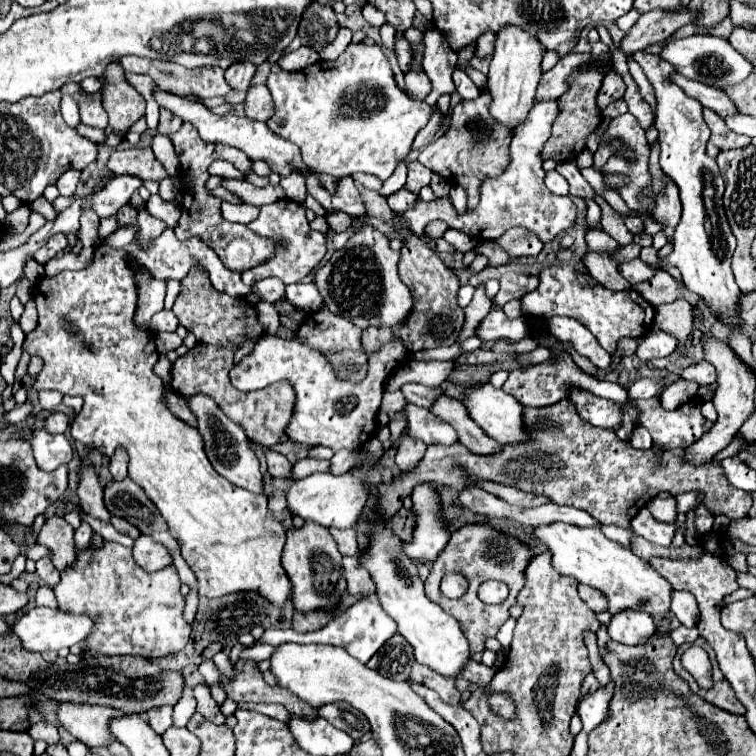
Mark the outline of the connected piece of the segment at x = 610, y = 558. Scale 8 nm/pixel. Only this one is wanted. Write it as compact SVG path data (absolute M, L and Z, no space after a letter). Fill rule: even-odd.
M551 523L533 527L533 537L551 551L551 565L563 577L573 577L583 585L603 589L609 597L609 613L619 609L643 609L651 615L665 615L671 603L671 585L651 565L619 543L607 539L599 527L581 529L567 523Z

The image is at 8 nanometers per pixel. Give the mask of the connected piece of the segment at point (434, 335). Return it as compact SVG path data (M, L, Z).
M399 229L403 247L401 247L401 259L399 259L399 277L405 281L413 295L413 309L407 315L407 319L401 323L401 327L396 333L390 328L379 328L370 326L363 330L361 342L367 353L377 351L383 343L391 341L393 337L403 337L403 344L413 353L431 347L449 347L457 339L465 315L457 307L457 289L459 289L459 279L455 273L443 265L439 255L429 247L429 243L423 237L417 237L411 233L411 229Z

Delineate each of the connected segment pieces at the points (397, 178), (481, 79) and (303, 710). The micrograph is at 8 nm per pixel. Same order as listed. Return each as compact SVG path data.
M403 163L403 165L399 165L395 171L393 171L393 175L385 181L385 185L383 185L383 189L379 191L383 197L389 197L391 193L395 193L395 191L399 191L403 185L405 185L405 175L407 175L407 165Z
M470 64L465 65L464 71L475 83L475 85L477 85L481 91L484 91L487 84L487 76L482 72L472 68Z
M239 659L237 667L239 673L229 681L221 675L221 683L225 687L227 697L233 701L253 701L253 703L281 703L285 709L299 717L317 717L315 707L309 707L305 701L299 701L293 693L287 693L283 687L271 687L263 681L261 673L255 669L255 663Z

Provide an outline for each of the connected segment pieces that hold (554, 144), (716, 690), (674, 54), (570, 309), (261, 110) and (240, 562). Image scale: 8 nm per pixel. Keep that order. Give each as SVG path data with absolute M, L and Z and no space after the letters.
M603 53L599 57L593 57L591 61L587 61L585 65L577 67L575 73L569 75L567 85L569 89L557 99L559 103L559 113L553 121L553 129L551 129L551 137L547 139L547 143L543 145L543 153L541 159L553 159L557 163L561 161L571 161L573 157L577 157L585 147L587 147L587 137L599 127L599 123L603 121L601 117L601 109L597 105L597 93L601 87L601 81L605 77L607 67L613 65L611 53Z
M697 637L697 641L695 641L693 645L699 645L699 647L703 647L703 649L709 653L709 659L711 659L711 665L713 665L713 687L711 687L711 689L701 689L701 687L697 685L697 681L679 665L681 653L677 653L675 659L673 659L673 669L675 669L675 673L677 673L679 677L687 679L691 691L697 693L701 699L709 701L711 705L715 705L715 707L719 707L719 709L723 709L723 711L727 711L727 713L743 715L743 705L739 705L739 701L737 701L733 689L731 689L731 685L727 685L727 679L725 679L723 673L719 671L717 659L715 659L715 651L711 649L711 645L707 645L707 641L703 641L703 637Z
M691 35L691 37L679 39L679 41L669 41L665 45L665 49L661 51L661 57L665 61L671 61L671 65L675 65L677 73L681 73L683 77L705 83L705 85L721 89L721 91L743 83L753 73L753 65L741 53L737 53L729 45L727 39L715 37L715 35Z
M581 259L569 261L565 265L549 265L539 273L539 287L531 293L527 293L521 299L521 313L528 316L538 316L545 319L555 315L567 315L577 319L581 325L585 325L601 343L601 347L607 353L615 353L617 341L621 337L641 337L651 329L651 317L653 311L649 305L639 305L645 303L637 295L635 289L627 291L609 291L601 285L597 287L581 287L575 279L575 271L587 273L585 265Z
M253 85L247 91L245 99L245 115L255 121L269 121L269 117L275 113L271 93L265 85Z
M165 229L151 245L149 251L139 251L135 247L127 247L127 249L109 249L109 247L103 247L99 245L95 249L95 259L89 267L81 269L81 271L61 271L53 277L43 277L43 289L39 285L35 285L35 293L33 293L33 299L35 299L35 305L37 305L37 311L39 311L39 323L35 327L33 333L29 333L23 341L23 351L27 351L31 357L41 357L43 359L43 369L35 375L35 381L31 385L33 391L43 391L43 389L55 389L63 395L79 395L83 397L83 409L81 413L75 417L73 425L71 425L71 437L83 445L89 445L93 449L97 449L101 455L105 457L113 457L115 455L115 449L125 449L127 455L129 455L129 477L133 479L133 483L137 483L145 493L147 497L155 503L155 507L159 509L161 517L165 519L167 527L169 527L169 533L177 539L179 547L181 547L181 555L183 559L187 561L187 565L193 569L193 573L197 575L197 581L199 581L199 595L205 595L205 597L221 597L221 595L227 595L227 593L233 593L233 591L257 591L261 593L263 597L267 597L273 605L281 607L285 603L285 599L291 595L291 583L289 583L289 577L285 575L285 569L281 567L281 551L283 551L283 545L285 545L285 529L281 527L281 523L269 513L267 509L267 497L261 493L261 495L255 495L255 493L249 493L237 485L233 485L231 481L227 481L225 477L221 477L213 467L211 463L207 461L207 455L203 451L203 439L199 437L199 431L191 425L187 425L185 421L181 421L179 417L175 417L167 403L165 403L165 387L163 387L163 381L153 373L153 365L157 363L159 359L159 351L157 351L157 343L155 343L155 335L149 333L149 329L141 329L137 323L135 323L135 309L137 309L137 293L135 293L135 279L133 279L133 273L131 273L131 265L127 263L125 257L125 251L131 251L131 255L141 263L141 265L147 265L147 269L151 269L151 273L155 273L155 277L171 277L171 279L177 279L181 281L189 269L193 265L203 265L209 273L211 273L211 283L217 287L217 291L223 291L223 293L229 293L233 297L245 297L251 293L251 287L243 285L241 283L241 275L223 267L223 263L219 261L219 257L199 239L199 237L189 237L185 241L179 241L173 233L173 229Z

